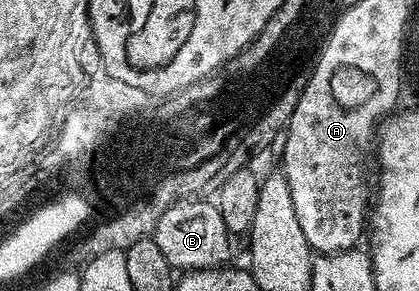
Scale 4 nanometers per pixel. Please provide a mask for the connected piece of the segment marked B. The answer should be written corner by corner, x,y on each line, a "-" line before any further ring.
201,197
184,198
171,205
159,218
158,227
151,236
159,245
163,257
181,273
223,267
230,262
229,242
231,236
216,202
204,203

